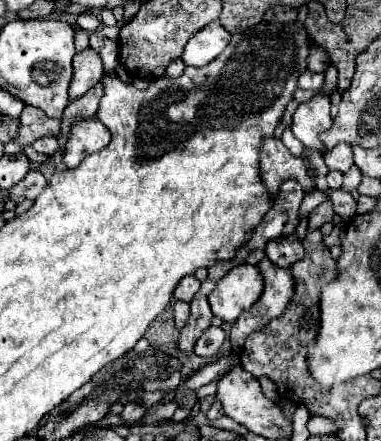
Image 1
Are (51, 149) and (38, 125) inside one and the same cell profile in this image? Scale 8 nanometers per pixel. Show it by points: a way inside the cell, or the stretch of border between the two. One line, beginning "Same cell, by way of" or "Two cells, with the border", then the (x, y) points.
Two cells, with the border (31, 146), (37, 139), (40, 139), (41, 137), (56, 136)

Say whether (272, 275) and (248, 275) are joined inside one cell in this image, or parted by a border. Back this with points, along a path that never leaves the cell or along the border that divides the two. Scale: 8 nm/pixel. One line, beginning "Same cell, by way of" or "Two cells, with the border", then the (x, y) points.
Two cells, with the border (233, 324), (247, 309), (251, 308), (254, 302), (257, 302), (264, 289), (263, 276), (256, 265)

